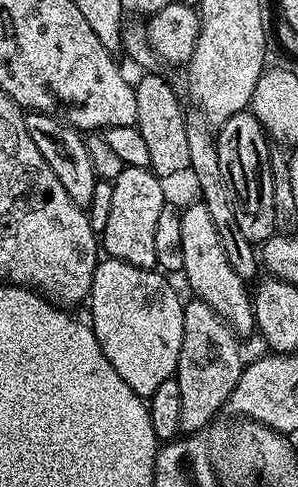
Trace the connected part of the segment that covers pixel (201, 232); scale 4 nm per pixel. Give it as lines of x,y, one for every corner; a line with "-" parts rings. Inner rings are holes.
203,202
195,203
188,209
185,207
180,214
182,218
183,279
188,279
191,295
213,308
229,324
237,337
245,338
244,336
253,335
256,332
256,319
252,309
252,294
249,285
242,278
238,278
238,274
234,274
234,266
230,266
229,260
226,259
226,249
222,246
222,238
218,235
218,229
214,227
214,222
210,218
210,210

